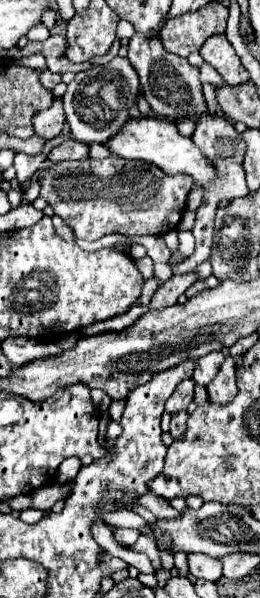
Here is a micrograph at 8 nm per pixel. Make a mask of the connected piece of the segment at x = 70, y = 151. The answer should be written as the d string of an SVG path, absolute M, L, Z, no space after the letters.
M65 141L61 143L59 147L55 147L51 153L49 153L49 159L55 163L55 161L65 161L65 159L87 159L89 157L89 145L83 145L79 141Z

